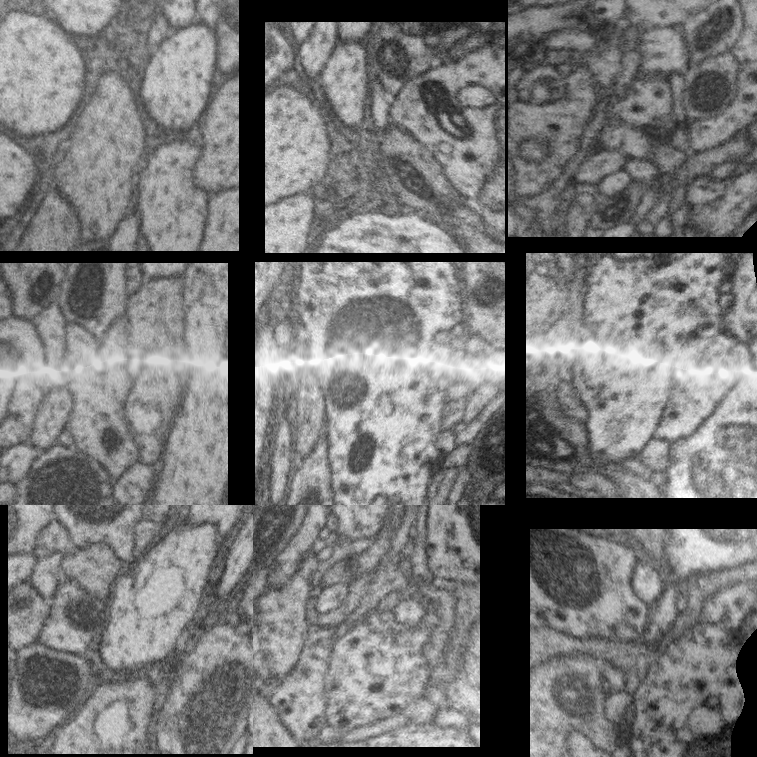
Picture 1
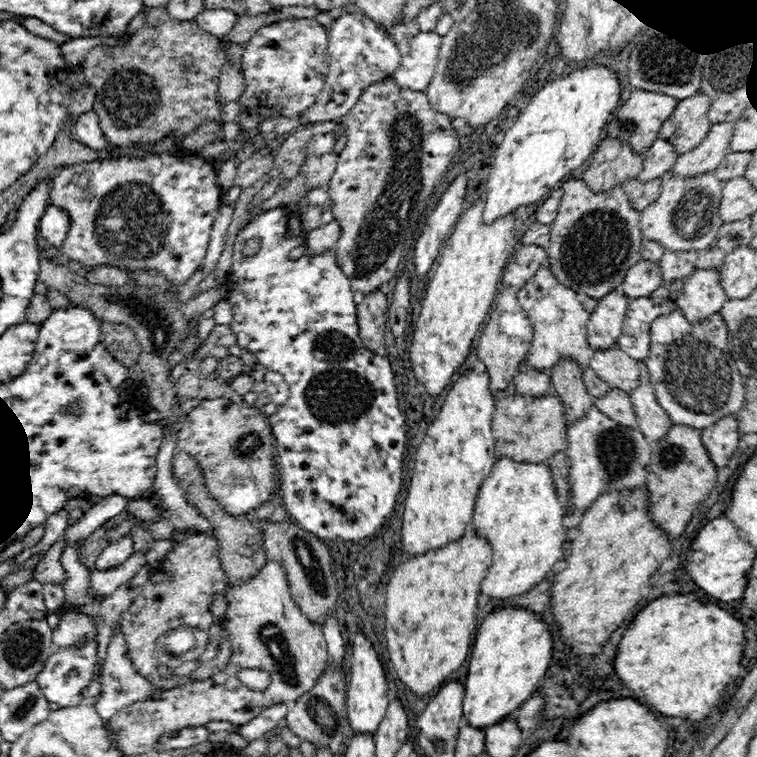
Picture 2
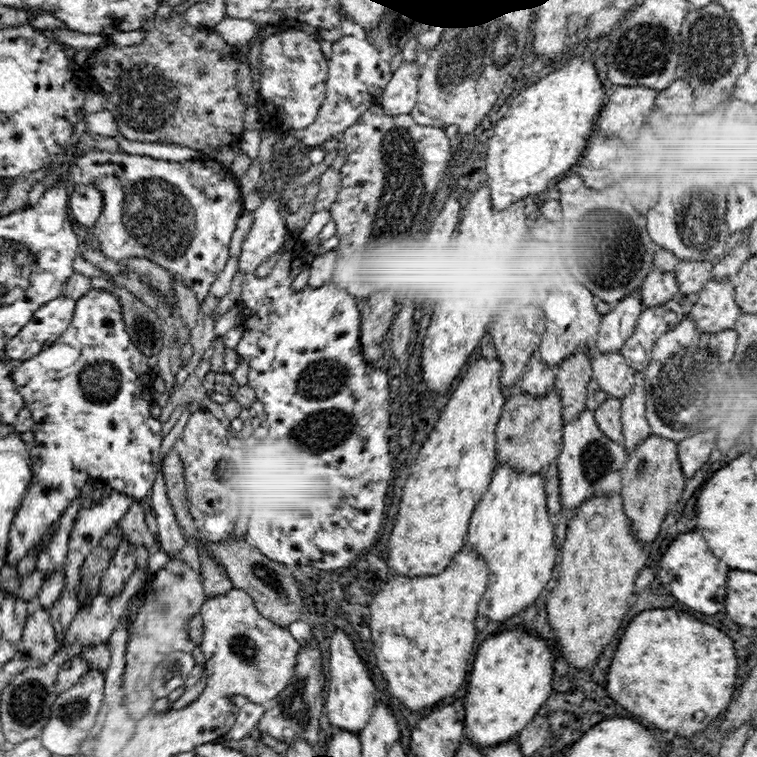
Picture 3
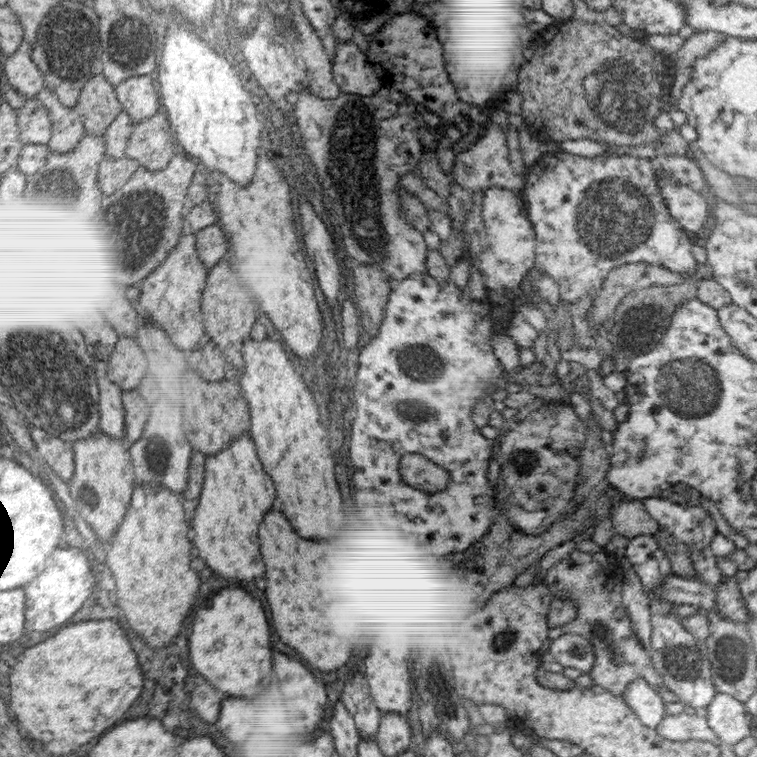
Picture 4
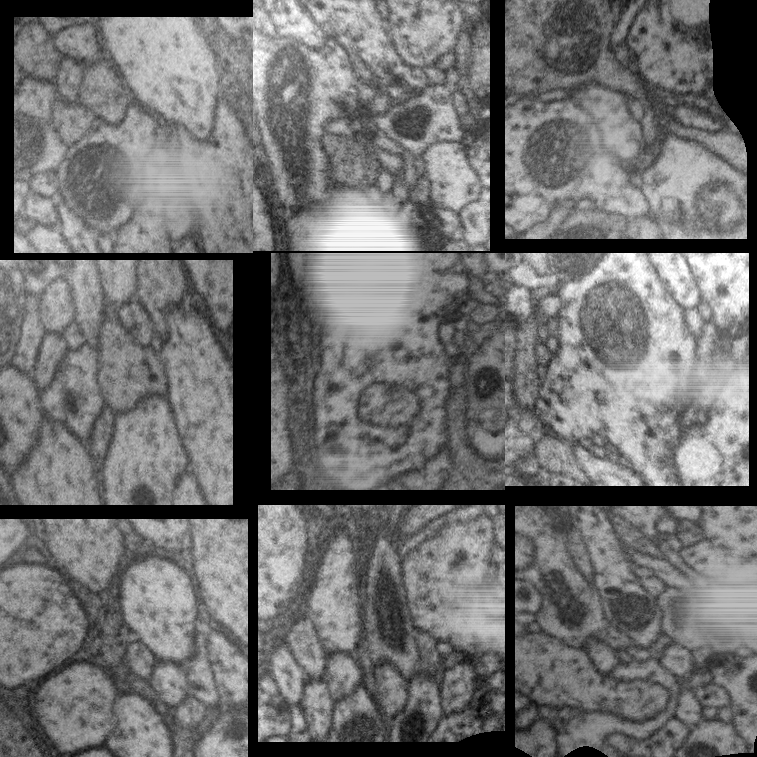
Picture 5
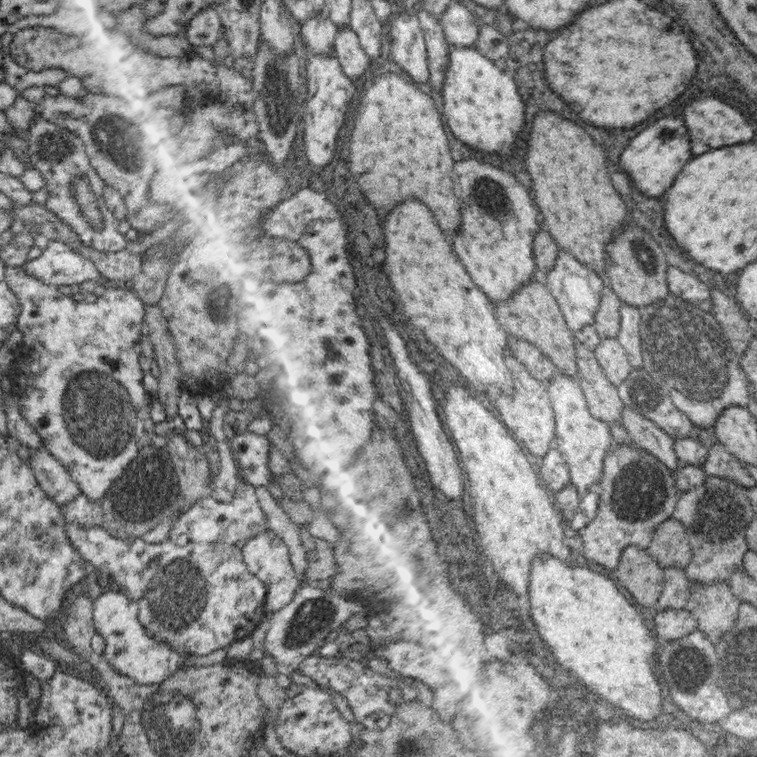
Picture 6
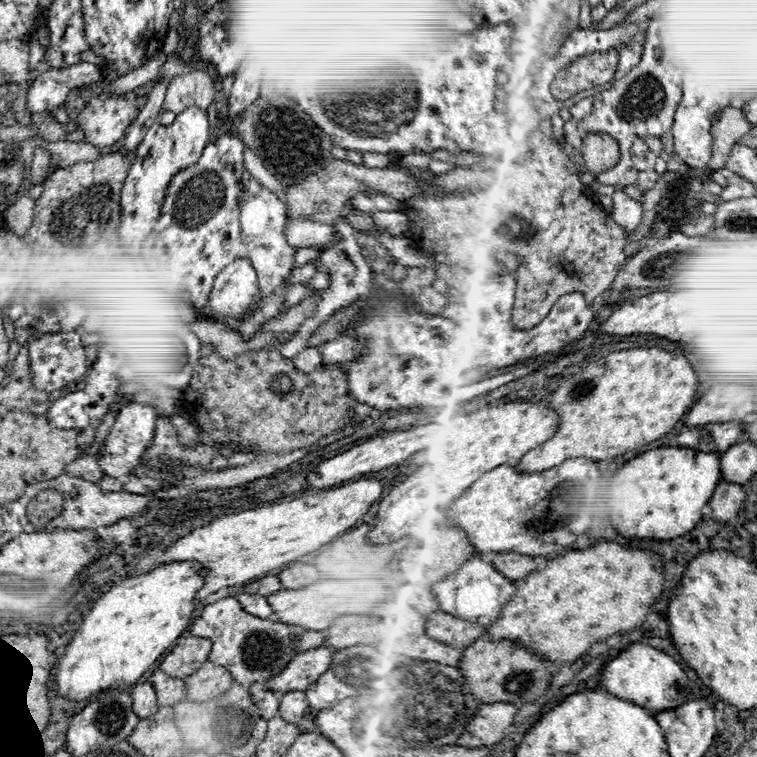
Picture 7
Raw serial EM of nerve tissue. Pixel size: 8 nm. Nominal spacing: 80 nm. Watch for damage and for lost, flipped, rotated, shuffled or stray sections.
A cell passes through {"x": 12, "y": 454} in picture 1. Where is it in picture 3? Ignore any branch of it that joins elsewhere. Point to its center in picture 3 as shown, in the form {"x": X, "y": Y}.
{"x": 660, "y": 285}

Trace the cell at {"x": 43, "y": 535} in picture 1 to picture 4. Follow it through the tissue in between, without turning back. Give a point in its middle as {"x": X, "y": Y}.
{"x": 115, "y": 175}

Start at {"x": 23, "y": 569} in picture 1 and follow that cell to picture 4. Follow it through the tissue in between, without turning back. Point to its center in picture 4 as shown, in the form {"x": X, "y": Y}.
{"x": 66, "y": 137}

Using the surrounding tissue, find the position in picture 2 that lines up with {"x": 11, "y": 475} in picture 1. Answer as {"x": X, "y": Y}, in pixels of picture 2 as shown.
{"x": 643, "y": 272}

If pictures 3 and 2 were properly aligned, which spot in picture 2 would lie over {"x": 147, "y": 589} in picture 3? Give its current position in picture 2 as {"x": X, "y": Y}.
{"x": 151, "y": 567}

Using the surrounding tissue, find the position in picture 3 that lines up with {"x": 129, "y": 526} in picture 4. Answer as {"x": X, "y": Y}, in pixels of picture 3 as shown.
{"x": 625, "y": 520}

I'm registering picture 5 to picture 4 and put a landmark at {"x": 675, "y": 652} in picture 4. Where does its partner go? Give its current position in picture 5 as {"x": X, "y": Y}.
{"x": 624, "y": 604}

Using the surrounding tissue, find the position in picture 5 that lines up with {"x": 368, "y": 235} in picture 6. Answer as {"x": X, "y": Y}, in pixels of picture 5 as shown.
{"x": 300, "y": 440}

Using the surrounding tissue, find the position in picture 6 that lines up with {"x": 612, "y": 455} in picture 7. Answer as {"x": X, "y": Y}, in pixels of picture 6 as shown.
{"x": 452, "y": 156}

